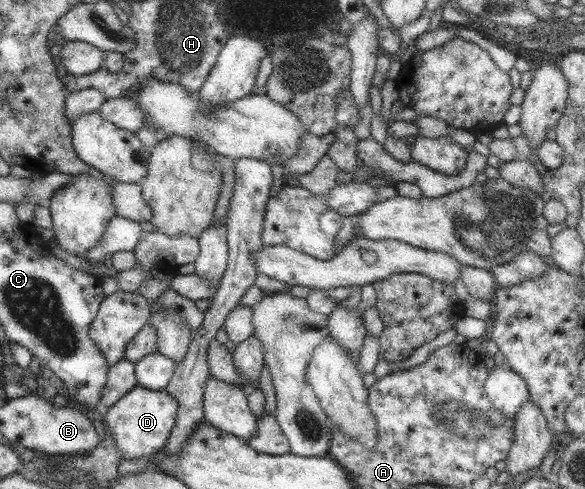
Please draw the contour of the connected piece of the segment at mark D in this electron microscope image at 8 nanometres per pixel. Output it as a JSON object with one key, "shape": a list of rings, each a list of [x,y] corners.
{"shape":[[[141,386],[134,387],[113,406],[102,410],[104,425],[115,441],[122,459],[151,457],[161,450],[172,433],[179,409],[176,398],[169,396],[165,389],[153,392]]]}

